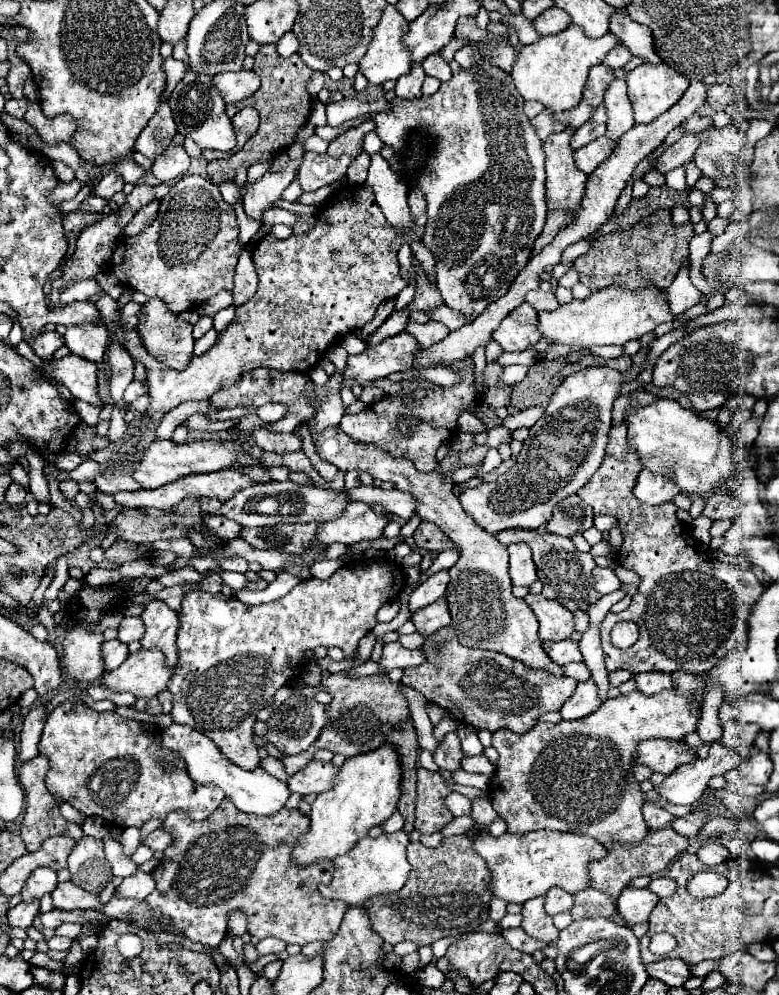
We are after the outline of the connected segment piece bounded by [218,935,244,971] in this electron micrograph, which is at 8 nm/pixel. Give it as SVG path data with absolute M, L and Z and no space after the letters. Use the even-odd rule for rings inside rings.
M226 935L226 937L220 941L218 949L220 949L220 953L232 963L232 967L234 967L236 971L240 971L240 965L242 965L244 961L242 961L242 957L236 953L236 949L232 947L232 937L230 937L230 935Z

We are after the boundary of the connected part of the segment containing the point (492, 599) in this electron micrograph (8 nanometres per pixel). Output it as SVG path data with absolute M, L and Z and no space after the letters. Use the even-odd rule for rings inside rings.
M330 427L322 431L318 435L316 451L324 461L334 463L344 473L364 471L370 473L374 479L392 481L396 489L412 493L418 499L420 519L436 523L456 543L456 547L460 549L460 559L450 569L450 585L446 589L446 599L450 605L452 627L456 629L456 637L462 645L498 651L522 661L528 667L544 669L556 677L562 677L562 667L554 665L542 649L542 643L538 639L538 621L532 609L522 599L516 599L512 595L506 547L502 547L496 535L486 533L486 529L482 529L470 515L464 513L458 497L452 493L454 485L446 481L446 473L420 473L410 461L402 457L392 457L390 453L374 445L356 445L340 427Z

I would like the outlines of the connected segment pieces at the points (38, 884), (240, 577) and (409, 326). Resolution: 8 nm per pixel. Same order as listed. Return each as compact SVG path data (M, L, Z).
M40 867L28 877L20 895L24 901L36 901L36 899L42 899L44 895L54 893L56 887L58 887L58 875L52 869Z
M219 569L215 571L221 576L223 583L227 584L233 589L244 589L244 587L248 585L248 579L245 577L244 574Z
M408 319L404 331L410 333L410 335L414 335L422 347L430 347L430 345L442 341L442 339L450 333L448 327L442 325L442 323L432 321L432 323L424 323L424 325L422 325L422 323L416 323L416 321L412 321L412 319Z

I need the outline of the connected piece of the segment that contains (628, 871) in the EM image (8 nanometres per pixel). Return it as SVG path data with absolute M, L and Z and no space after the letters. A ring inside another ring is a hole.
M660 829L660 831L648 831L646 839L638 845L610 845L608 847L608 857L602 859L602 861L594 861L590 863L590 881L592 881L592 887L612 895L614 899L620 897L620 891L626 887L626 883L634 877L640 877L640 875L662 875L668 865L678 857L682 855L684 851L688 849L688 839L678 835L674 829Z

